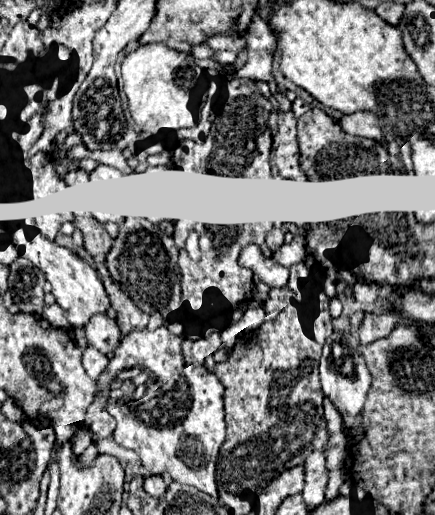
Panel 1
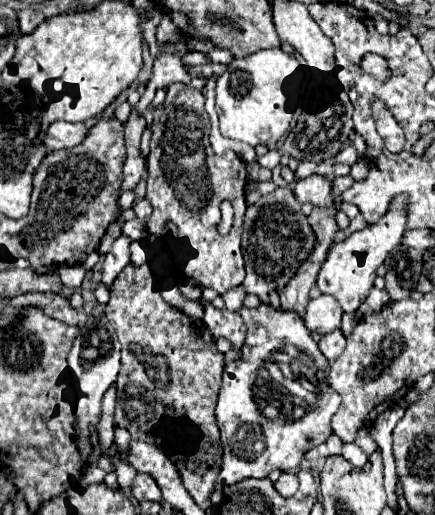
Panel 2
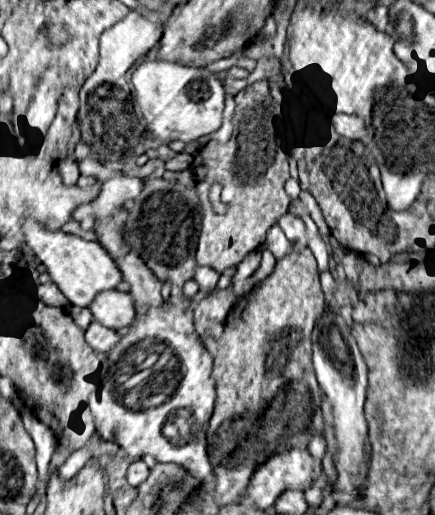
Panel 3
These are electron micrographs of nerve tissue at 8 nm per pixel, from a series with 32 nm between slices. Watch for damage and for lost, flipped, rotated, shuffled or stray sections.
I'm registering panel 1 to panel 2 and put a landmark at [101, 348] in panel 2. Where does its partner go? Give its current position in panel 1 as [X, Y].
[337, 367]

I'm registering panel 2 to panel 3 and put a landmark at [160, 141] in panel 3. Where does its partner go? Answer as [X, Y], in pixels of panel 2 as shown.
[275, 143]

